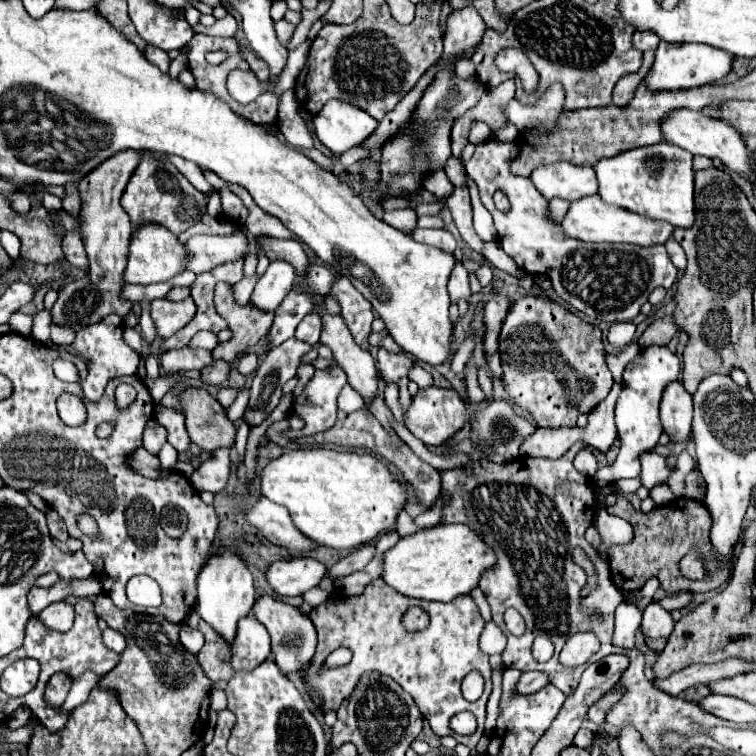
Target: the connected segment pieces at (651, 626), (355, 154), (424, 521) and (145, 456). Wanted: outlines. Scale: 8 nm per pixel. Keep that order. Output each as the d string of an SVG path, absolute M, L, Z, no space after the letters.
M651 602L643 610L643 624L641 624L643 636L647 636L647 638L669 636L673 626L675 626L675 622L673 622L671 614L665 608L661 608L657 602Z
M351 148L351 150L347 150L345 154L339 156L339 162L341 162L343 168L349 168L349 166L353 166L359 158L365 158L365 156L369 156L369 152L365 152L363 148Z
M441 498L437 500L437 504L433 508L425 510L423 514L419 514L415 518L417 528L425 528L425 526L431 526L431 524L437 524L437 522L441 522Z
M137 448L135 452L131 452L127 456L129 460L129 468L141 476L149 476L149 478L157 478L161 476L165 470L159 466L157 456L149 454L145 448Z

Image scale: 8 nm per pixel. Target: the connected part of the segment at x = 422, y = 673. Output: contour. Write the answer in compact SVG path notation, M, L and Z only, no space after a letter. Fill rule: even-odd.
M381 578L369 582L359 596L337 596L309 612L311 622L317 628L319 644L311 660L309 670L303 674L305 692L317 692L321 698L321 710L337 710L343 700L355 690L359 678L367 670L377 670L391 676L405 692L411 694L419 712L429 720L429 726L437 736L453 736L457 742L475 748L485 724L485 704L491 694L491 666L489 656L479 650L479 634L485 620L479 614L477 604L469 594L457 596L451 602L429 602L393 592ZM421 606L429 612L431 624L423 632L407 632L401 628L401 616L407 608ZM339 646L347 646L353 652L353 660L341 668L319 672L325 658ZM479 670L485 678L485 692L477 702L467 702L461 696L461 680L467 672ZM469 710L477 716L477 730L471 736L459 736L449 728L449 720L455 712Z

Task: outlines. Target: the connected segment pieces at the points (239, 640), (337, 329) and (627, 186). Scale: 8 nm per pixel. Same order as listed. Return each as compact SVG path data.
M251 614L237 626L237 636L231 644L231 666L233 670L249 672L263 664L269 656L271 656L269 632L255 618L255 614Z
M323 300L315 308L315 312L323 316L321 342L331 348L337 366L341 366L347 374L347 382L363 396L365 408L369 408L379 390L379 370L375 358L369 352L361 352L361 348L357 348L349 328L341 326L343 320L339 314L331 316L321 310L323 310Z
M659 142L653 146L633 148L619 156L603 158L593 168L599 180L599 196L605 204L613 204L651 220L663 220L673 226L693 224L693 156L679 146Z

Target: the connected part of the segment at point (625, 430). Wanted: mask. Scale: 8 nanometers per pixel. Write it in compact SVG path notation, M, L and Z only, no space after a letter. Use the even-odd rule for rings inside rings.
M647 346L637 354L635 360L631 360L625 366L623 390L621 390L617 406L615 406L615 422L617 422L617 430L619 430L621 450L617 454L617 460L611 466L597 470L597 474L593 476L595 486L603 488L609 482L615 482L621 478L637 478L639 476L639 470L641 470L639 454L653 450L663 432L663 426L659 420L661 392L669 382L679 378L679 370L681 370L681 362L667 346Z

